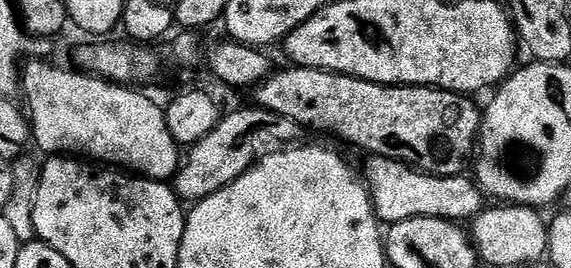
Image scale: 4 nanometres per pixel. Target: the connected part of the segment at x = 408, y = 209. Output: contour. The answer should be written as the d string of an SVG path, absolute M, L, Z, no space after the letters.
M369 155L362 167L362 179L368 186L368 193L372 196L372 205L376 211L376 219L385 225L391 226L398 222L406 222L410 218L442 218L453 222L471 222L476 215L484 211L486 197L475 181L467 175L458 176L431 176L428 172L421 172L404 164L401 160L391 160L385 156Z

